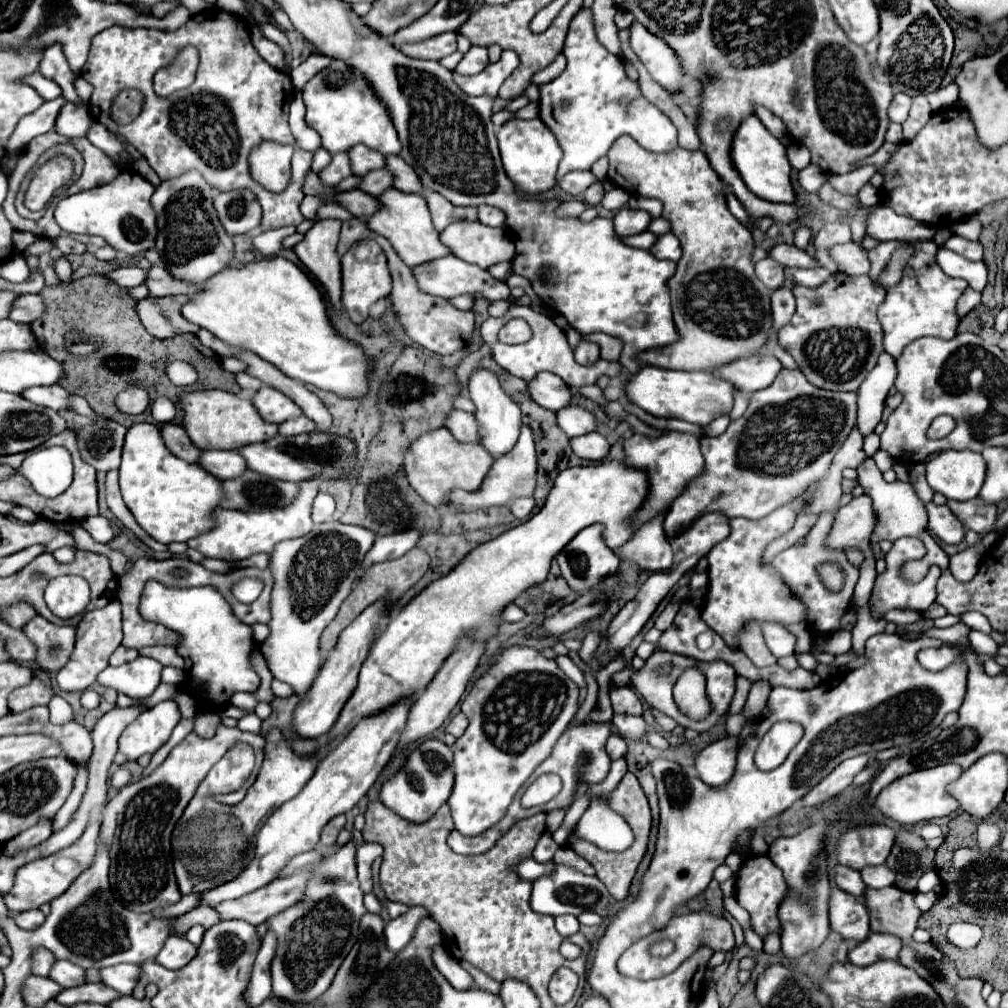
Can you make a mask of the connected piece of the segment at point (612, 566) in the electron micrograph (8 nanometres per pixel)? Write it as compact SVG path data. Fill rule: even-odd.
M599 523L585 527L557 555L561 573L573 591L597 585L605 575L613 575L619 567L619 557L601 539L603 529L605 527Z

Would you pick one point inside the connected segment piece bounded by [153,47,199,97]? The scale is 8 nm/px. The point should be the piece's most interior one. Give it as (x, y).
(181, 74)

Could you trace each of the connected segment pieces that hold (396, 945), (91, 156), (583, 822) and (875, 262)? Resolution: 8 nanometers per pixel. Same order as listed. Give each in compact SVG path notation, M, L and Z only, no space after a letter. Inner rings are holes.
M411 907L405 915L397 917L397 919L391 919L387 925L385 925L385 945L389 947L389 951L397 953L401 951L413 937L413 931L417 927L417 921L421 917L429 915L423 907Z
M87 137L75 139L75 145L79 147L79 151L83 153L83 159L85 159L83 175L77 179L77 193L105 185L117 177L117 173L119 173L117 163L109 155L105 155L101 149L91 145L87 141Z
M617 759L611 763L611 771L607 775L607 779L599 785L591 785L591 793L593 793L593 801L587 807L587 811L583 813L583 817L579 819L575 833L581 839L587 839L591 843L601 845L603 849L619 849L623 851L625 847L629 847L633 843L633 833L629 829L629 825L625 823L625 819L621 815L617 815L615 811L609 809L605 795L615 789L615 785L621 781L621 777L625 775L625 759Z
M887 241L887 243L881 243L879 247L871 249L869 251L869 261L871 261L871 271L869 271L869 277L873 279L873 283L877 283L877 277L879 273L883 271L883 267L887 265L891 253L899 247L901 243L899 241Z

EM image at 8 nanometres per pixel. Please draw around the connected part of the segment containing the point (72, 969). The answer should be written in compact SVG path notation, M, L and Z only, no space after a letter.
M55 961L51 967L51 979L61 987L75 987L85 983L85 971L69 961Z

